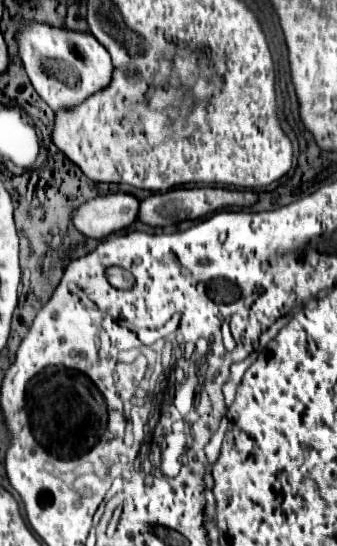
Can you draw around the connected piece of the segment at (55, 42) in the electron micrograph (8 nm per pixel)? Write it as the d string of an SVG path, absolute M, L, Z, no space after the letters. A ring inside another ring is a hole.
M40 21L22 23L16 31L18 53L36 93L54 109L74 107L88 95L104 89L112 77L112 61L108 51L88 31L72 31Z

